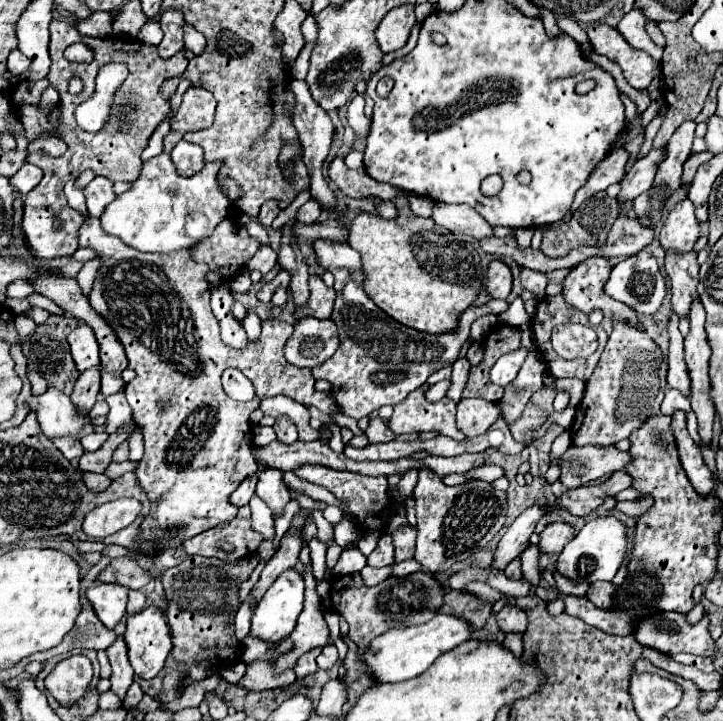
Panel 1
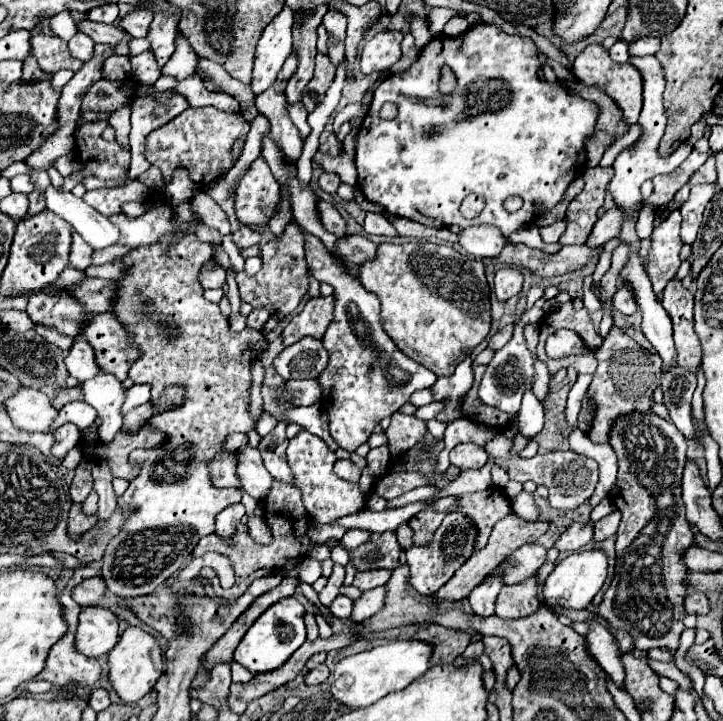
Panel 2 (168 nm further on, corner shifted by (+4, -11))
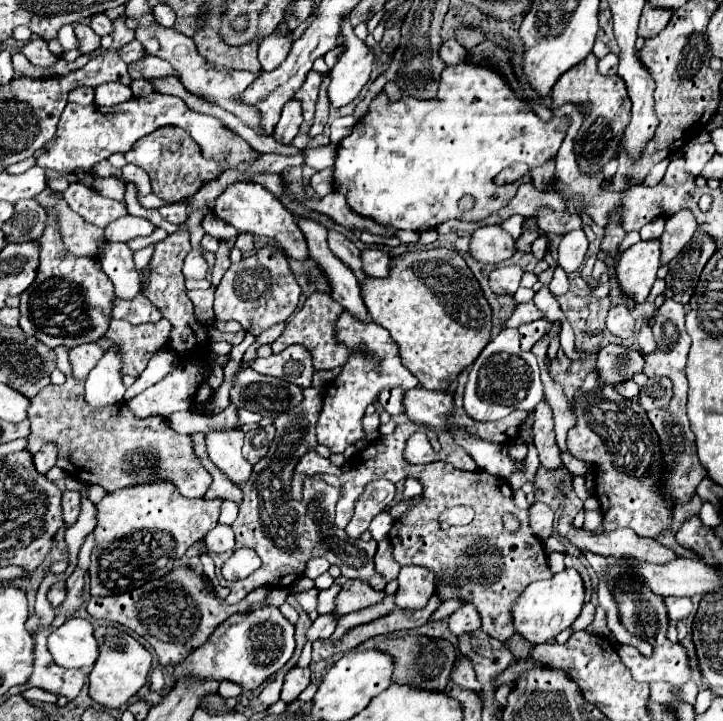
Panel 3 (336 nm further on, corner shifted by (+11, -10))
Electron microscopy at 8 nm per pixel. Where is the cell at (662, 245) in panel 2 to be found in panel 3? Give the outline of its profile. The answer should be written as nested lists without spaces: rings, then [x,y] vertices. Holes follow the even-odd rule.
[[[660,239],[638,241],[620,255],[616,277],[622,291],[634,297],[636,303],[646,301],[652,283],[656,281],[658,267],[660,267]]]

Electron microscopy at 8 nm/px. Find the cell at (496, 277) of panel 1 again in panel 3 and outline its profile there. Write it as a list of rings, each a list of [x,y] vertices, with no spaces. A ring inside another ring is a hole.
[[[498,267],[490,273],[490,289],[496,295],[514,295],[518,285],[520,285],[520,277],[522,277],[522,269],[520,267]]]

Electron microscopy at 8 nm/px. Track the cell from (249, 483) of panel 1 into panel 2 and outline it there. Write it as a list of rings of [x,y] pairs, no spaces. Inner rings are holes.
[[[233,504],[231,508],[225,508],[219,516],[217,516],[217,530],[215,534],[219,538],[223,538],[225,544],[231,544],[231,538],[237,530],[237,524],[241,522],[241,518],[245,516],[245,506],[243,504]]]

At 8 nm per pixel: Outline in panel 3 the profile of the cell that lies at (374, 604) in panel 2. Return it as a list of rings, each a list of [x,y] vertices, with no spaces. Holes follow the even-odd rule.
[[[332,613],[320,615],[320,617],[318,617],[318,619],[312,623],[312,627],[308,629],[306,637],[308,637],[310,641],[324,639],[324,637],[330,637],[330,635],[334,633],[334,629],[336,629],[336,623],[338,623],[336,615],[332,615]]]

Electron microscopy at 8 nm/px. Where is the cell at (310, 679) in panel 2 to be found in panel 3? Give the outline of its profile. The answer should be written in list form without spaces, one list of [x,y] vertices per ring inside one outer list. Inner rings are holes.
[[[294,667],[292,671],[288,671],[280,699],[286,703],[294,701],[310,685],[310,675],[312,675],[312,671],[308,667]]]

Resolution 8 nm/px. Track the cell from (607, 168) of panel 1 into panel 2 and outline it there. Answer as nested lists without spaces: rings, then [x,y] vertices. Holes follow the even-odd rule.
[[[559,220],[559,222],[551,224],[551,226],[539,228],[543,242],[557,242],[557,240],[559,240],[559,236],[563,234],[563,228],[565,228],[565,220]]]

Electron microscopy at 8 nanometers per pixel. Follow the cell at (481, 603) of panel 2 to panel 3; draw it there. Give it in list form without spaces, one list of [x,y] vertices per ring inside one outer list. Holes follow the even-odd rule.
[[[464,603],[458,611],[450,615],[448,623],[454,635],[462,635],[466,631],[480,629],[480,615],[476,615],[476,607],[472,607],[472,603]]]

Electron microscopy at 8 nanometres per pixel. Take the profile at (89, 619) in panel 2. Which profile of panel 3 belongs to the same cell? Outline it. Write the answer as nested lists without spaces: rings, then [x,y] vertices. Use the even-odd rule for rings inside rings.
[[[72,617],[48,637],[48,649],[54,661],[68,669],[92,667],[100,653],[94,627],[88,619]]]

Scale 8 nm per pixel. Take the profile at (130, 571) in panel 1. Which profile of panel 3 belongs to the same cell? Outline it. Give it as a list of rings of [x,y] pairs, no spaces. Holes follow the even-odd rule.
[[[58,581],[58,583],[54,583],[54,585],[50,587],[48,601],[50,601],[52,607],[56,609],[56,607],[66,599],[66,595],[68,595],[68,591],[66,591],[66,583],[64,583],[64,581]]]

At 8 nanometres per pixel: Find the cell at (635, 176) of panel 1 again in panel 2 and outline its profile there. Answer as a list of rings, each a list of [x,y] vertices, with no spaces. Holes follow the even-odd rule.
[[[615,208],[607,210],[603,218],[597,220],[597,224],[593,226],[589,238],[587,238],[587,246],[589,248],[599,248],[605,242],[615,238],[615,232],[619,232],[619,212],[615,212]]]

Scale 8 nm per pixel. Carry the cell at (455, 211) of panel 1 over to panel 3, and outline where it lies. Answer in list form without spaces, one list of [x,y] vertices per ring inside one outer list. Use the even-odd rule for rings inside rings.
[[[484,225],[470,235],[470,255],[480,263],[502,263],[514,251],[514,239],[500,225]]]

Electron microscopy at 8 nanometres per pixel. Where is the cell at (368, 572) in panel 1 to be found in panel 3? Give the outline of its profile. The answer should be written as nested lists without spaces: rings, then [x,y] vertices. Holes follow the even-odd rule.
[[[334,583],[332,587],[320,591],[318,595],[318,613],[324,615],[324,613],[332,613],[332,607],[336,607],[336,595],[340,593],[340,585]]]

